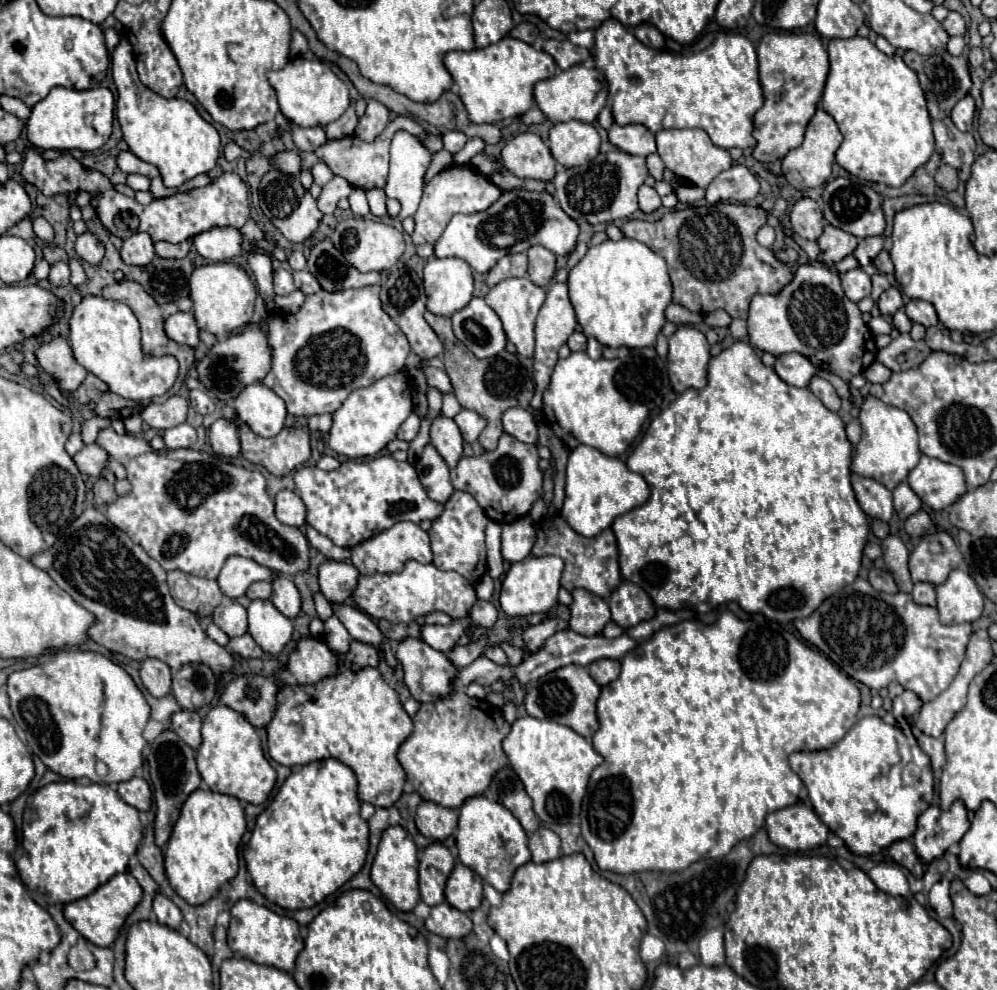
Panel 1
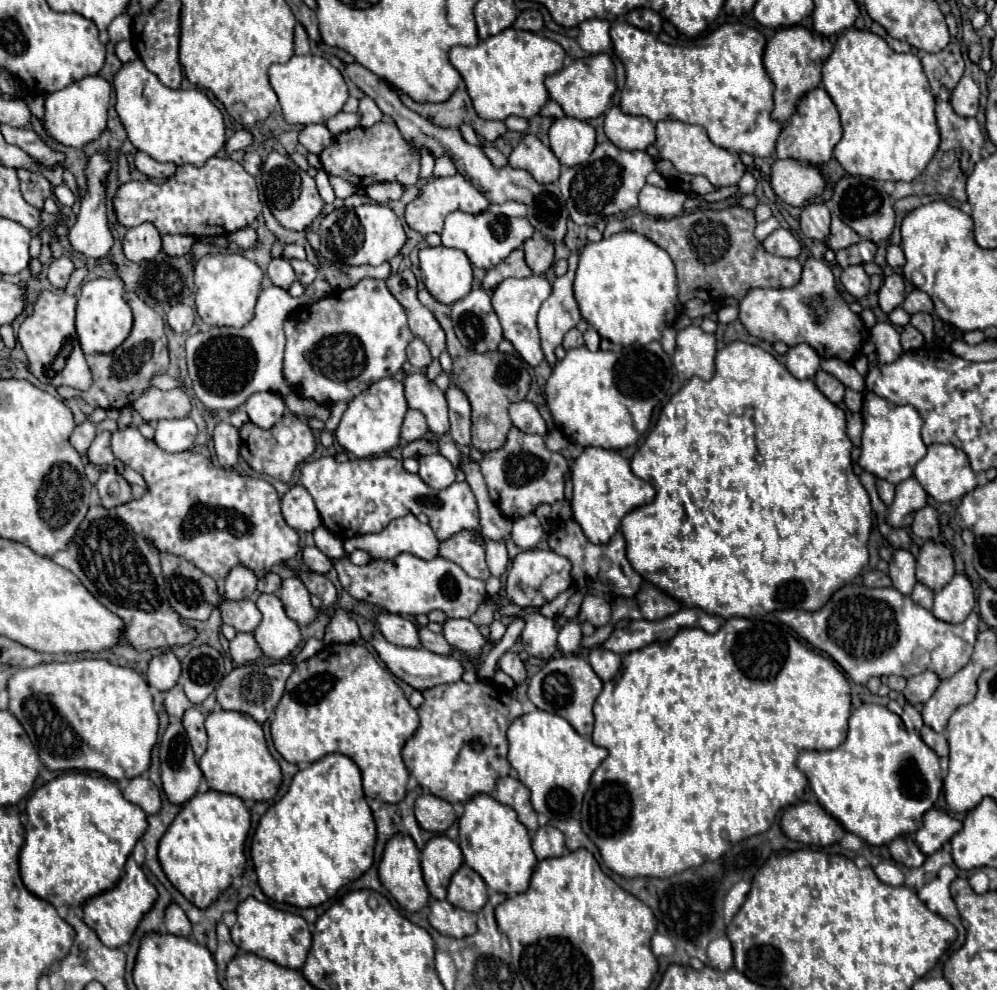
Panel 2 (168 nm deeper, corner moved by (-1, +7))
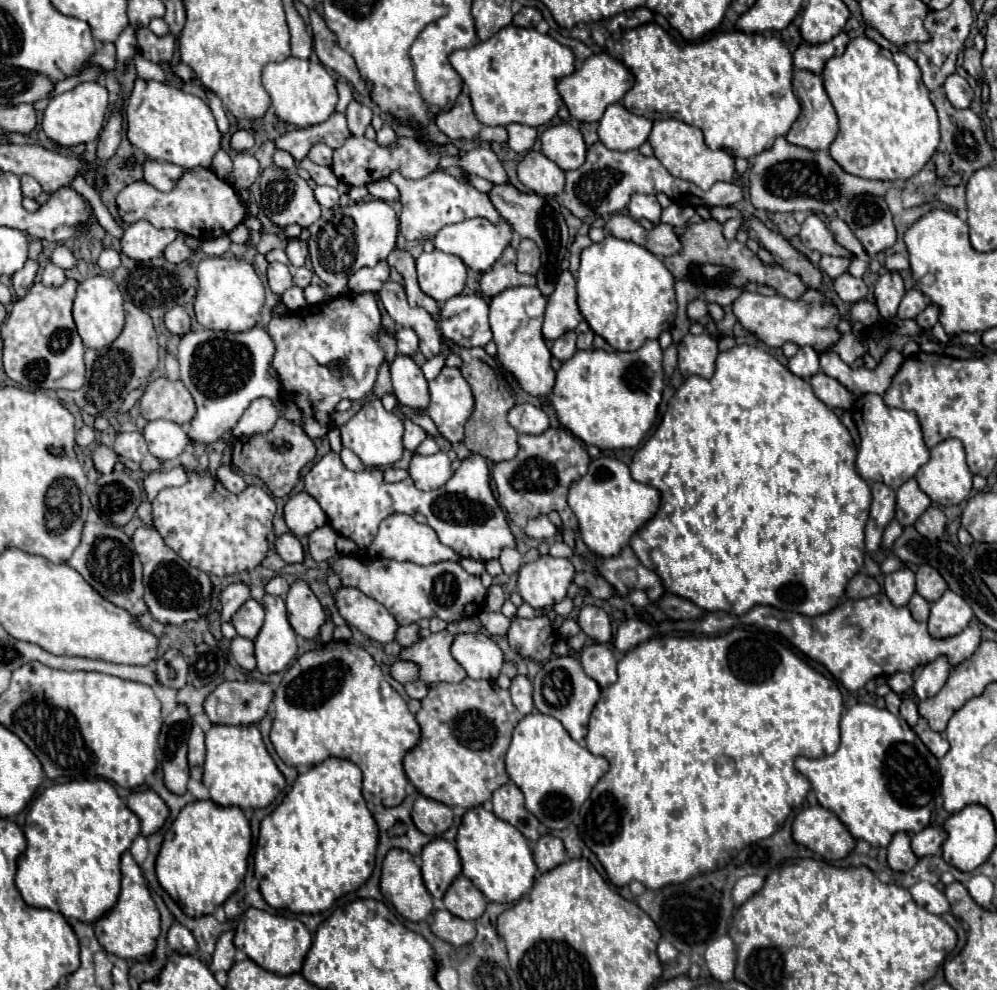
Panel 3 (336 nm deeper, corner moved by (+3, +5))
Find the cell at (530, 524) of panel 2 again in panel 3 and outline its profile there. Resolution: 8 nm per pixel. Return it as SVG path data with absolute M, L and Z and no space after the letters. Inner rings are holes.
M546 514L528 520L524 530L526 530L526 534L530 538L538 538L538 540L550 540L550 538L554 538L558 534L558 528L552 524L552 520Z

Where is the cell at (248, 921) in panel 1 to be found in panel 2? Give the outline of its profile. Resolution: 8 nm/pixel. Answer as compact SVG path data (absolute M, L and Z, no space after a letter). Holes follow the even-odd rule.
M246 898L244 902L240 902L236 908L236 914L238 914L238 922L234 924L234 928L230 932L232 932L234 944L240 950L252 952L260 958L272 960L286 968L294 968L294 970L302 968L304 958L310 950L310 940L312 940L308 922L302 916L278 910L256 898Z

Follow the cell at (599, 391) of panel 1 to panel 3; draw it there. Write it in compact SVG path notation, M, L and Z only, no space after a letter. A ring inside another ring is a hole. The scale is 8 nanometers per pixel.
M648 340L636 352L604 352L604 350L578 350L556 372L556 384L550 394L550 402L558 414L562 426L578 436L586 446L598 446L602 450L636 448L650 426L654 424L656 410L662 398L664 370L662 352L658 340Z

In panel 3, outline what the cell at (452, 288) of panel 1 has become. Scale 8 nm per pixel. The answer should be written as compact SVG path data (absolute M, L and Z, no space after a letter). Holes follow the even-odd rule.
M440 250L422 252L416 260L416 270L422 292L432 296L436 302L446 302L464 290L466 266L454 254Z

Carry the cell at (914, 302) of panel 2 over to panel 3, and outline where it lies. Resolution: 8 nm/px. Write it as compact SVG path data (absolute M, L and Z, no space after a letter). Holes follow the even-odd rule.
M908 290L898 308L900 320L914 320L926 308L926 298L920 290Z

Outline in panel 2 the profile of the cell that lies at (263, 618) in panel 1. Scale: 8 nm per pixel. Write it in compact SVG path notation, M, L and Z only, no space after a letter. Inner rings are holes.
M260 594L256 606L262 612L262 622L252 634L262 652L274 660L290 656L290 652L300 644L298 624L286 616L280 598L274 594Z

